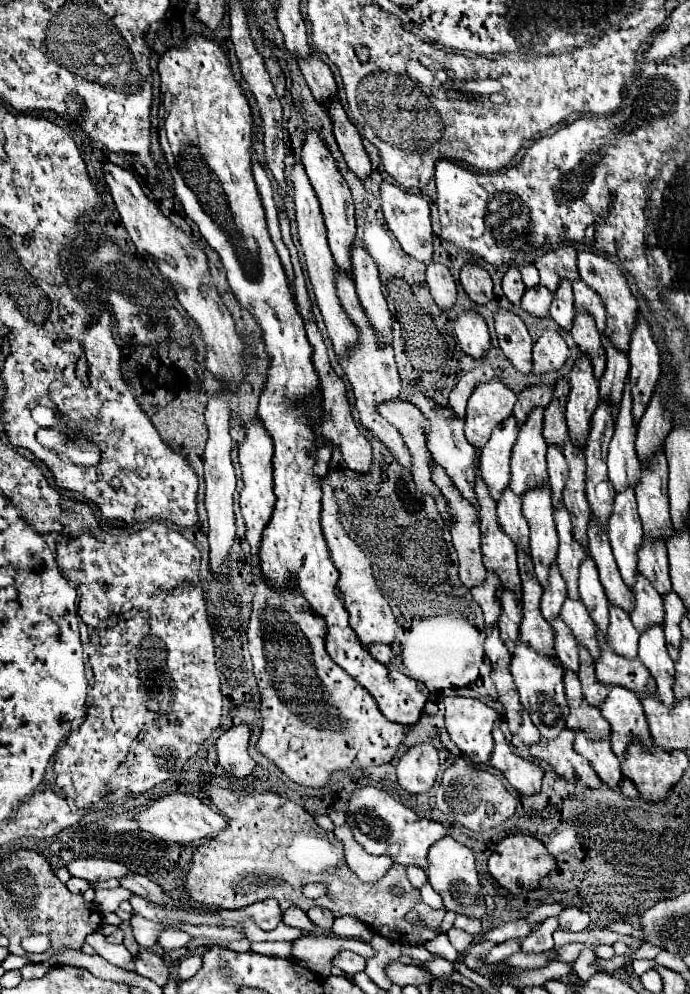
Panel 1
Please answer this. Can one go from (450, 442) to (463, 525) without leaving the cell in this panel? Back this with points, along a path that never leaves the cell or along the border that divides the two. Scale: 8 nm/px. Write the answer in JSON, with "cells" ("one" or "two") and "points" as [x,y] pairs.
{"cells":"two","points":[[434,462],[445,470],[455,489],[467,501],[471,502],[476,512]]}

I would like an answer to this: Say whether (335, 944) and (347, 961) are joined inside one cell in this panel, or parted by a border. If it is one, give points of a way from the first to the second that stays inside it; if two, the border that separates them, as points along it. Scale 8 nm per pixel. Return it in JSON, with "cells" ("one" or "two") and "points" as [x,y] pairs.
{"cells":"two","points":[[338,955],[341,951],[349,950],[358,953],[359,955],[361,955],[361,957],[364,957],[366,960]]}

